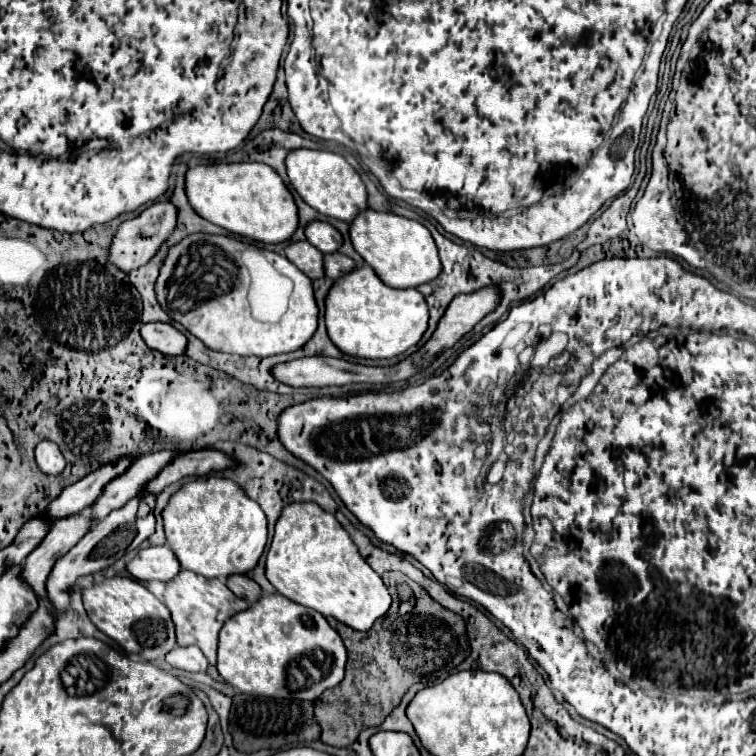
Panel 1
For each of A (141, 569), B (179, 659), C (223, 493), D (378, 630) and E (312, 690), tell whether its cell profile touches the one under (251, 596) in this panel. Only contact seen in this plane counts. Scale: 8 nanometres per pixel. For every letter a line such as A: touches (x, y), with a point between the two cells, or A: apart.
A: apart
B: apart
C: touches (236, 573)
D: apart
E: touches (256, 600)

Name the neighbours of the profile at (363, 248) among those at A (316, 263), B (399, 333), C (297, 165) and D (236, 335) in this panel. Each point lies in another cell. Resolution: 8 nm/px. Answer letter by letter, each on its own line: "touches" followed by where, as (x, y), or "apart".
A: apart
B: touches (386, 283)
C: touches (358, 213)
D: apart

